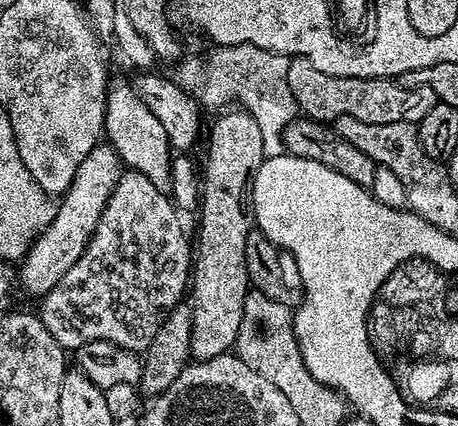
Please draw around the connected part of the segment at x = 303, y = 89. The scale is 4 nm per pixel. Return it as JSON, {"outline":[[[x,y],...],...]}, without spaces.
{"outline":[[[289,58],[287,84],[291,87],[291,96],[295,96],[298,111],[304,117],[313,118],[326,124],[336,123],[343,116],[355,116],[363,124],[399,124],[400,122],[419,123],[431,108],[435,108],[437,97],[431,88],[403,88],[392,78],[340,78],[327,72],[319,72],[309,58]]]}

